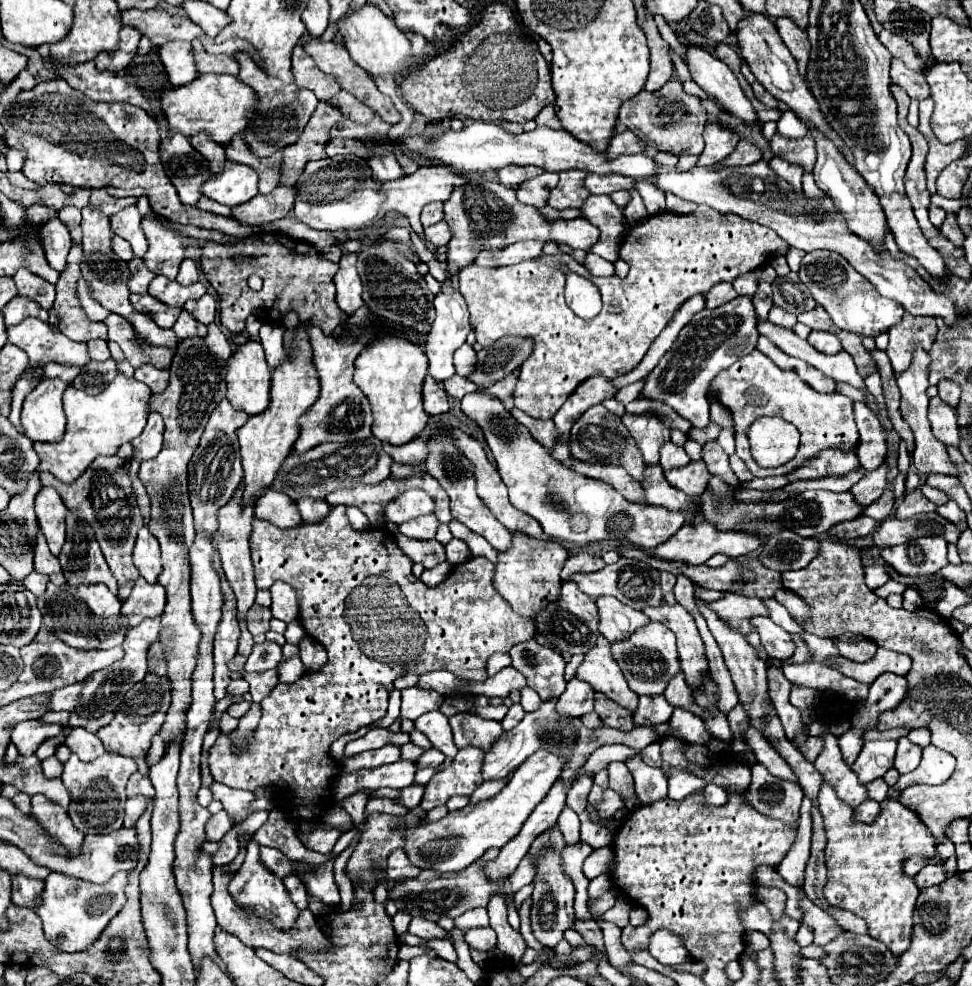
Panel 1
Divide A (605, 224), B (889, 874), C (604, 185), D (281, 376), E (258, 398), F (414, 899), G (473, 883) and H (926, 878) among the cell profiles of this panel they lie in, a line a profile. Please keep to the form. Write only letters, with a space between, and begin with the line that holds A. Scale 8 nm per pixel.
A
B
C
D
E
F G
H

